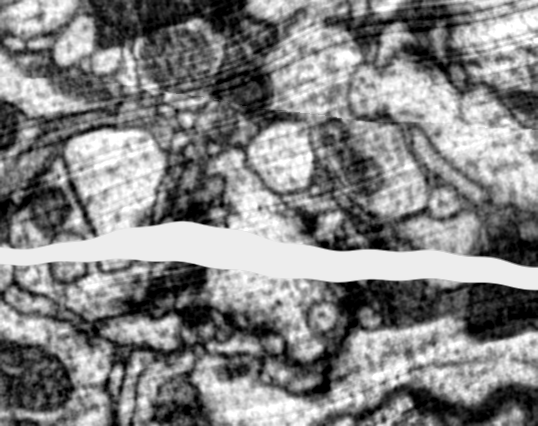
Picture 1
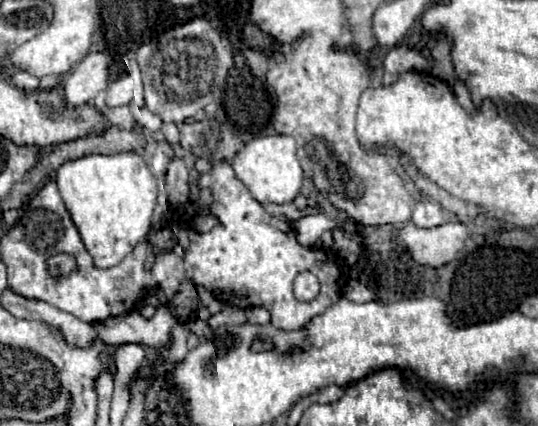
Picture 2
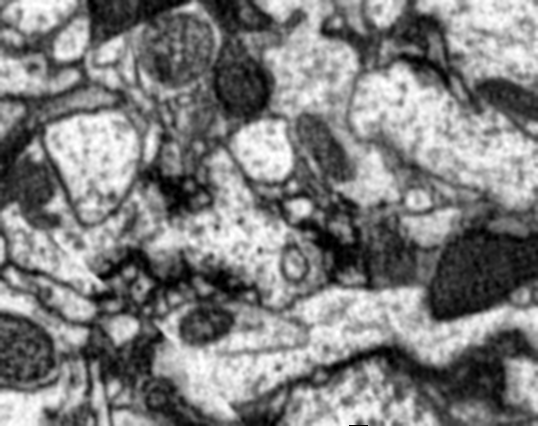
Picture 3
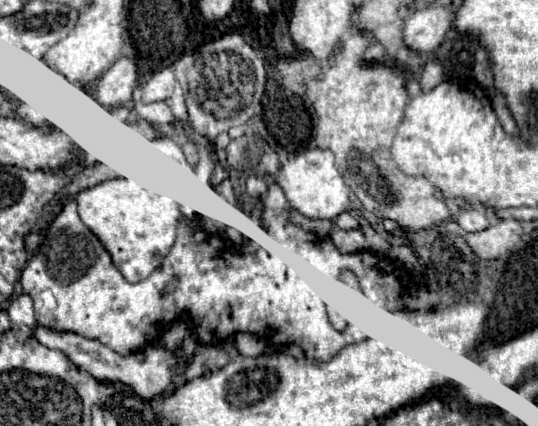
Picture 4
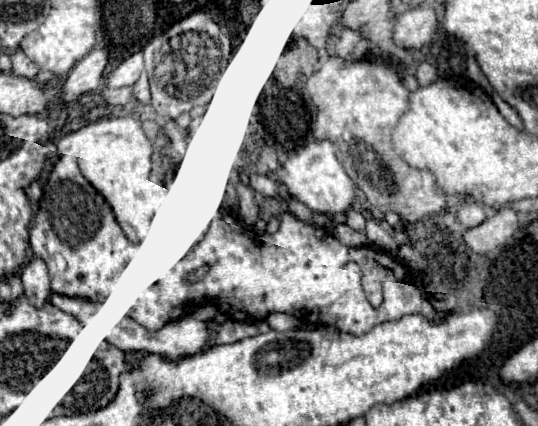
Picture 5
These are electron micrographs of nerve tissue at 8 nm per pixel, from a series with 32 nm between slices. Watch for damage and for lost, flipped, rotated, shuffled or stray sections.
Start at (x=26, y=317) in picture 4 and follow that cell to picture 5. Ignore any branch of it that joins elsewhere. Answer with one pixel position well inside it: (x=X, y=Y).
(x=35, y=277)

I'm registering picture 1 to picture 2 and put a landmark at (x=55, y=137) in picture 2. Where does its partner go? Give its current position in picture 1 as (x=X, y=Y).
(x=62, y=105)

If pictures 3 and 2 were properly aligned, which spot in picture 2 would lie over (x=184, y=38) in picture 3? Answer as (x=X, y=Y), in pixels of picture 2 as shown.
(x=188, y=59)

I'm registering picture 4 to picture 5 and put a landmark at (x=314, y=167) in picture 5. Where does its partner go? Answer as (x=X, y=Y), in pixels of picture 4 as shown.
(x=313, y=173)

